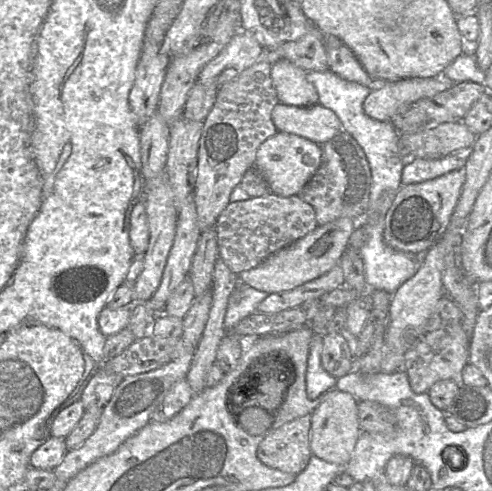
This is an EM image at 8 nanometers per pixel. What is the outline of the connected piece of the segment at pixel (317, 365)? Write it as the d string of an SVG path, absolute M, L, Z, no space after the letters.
M314 333L310 343L306 372L306 392L307 397L311 400L316 400L335 388L338 380L323 368L321 363L323 334Z

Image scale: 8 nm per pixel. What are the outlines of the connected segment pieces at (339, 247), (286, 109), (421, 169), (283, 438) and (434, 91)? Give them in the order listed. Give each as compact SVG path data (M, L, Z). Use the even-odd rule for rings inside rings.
M345 217L317 226L303 238L267 257L258 266L240 273L238 282L253 289L272 294L289 291L326 274L340 263L358 221Z
M278 103L271 113L276 129L321 145L343 129L337 115L319 104L296 107Z
M472 147L458 149L440 159L410 159L401 173L401 186L425 182L451 171L464 169Z
M311 414L283 424L269 433L257 448L257 457L268 467L299 475L312 455Z
M444 76L387 82L367 96L363 110L371 119L390 122L395 114L405 113L412 104L444 92L453 84L453 81Z

